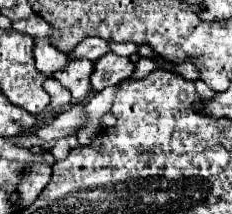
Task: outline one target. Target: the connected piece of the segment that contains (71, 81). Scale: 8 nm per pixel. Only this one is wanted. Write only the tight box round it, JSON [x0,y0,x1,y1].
[54,59,92,101]

